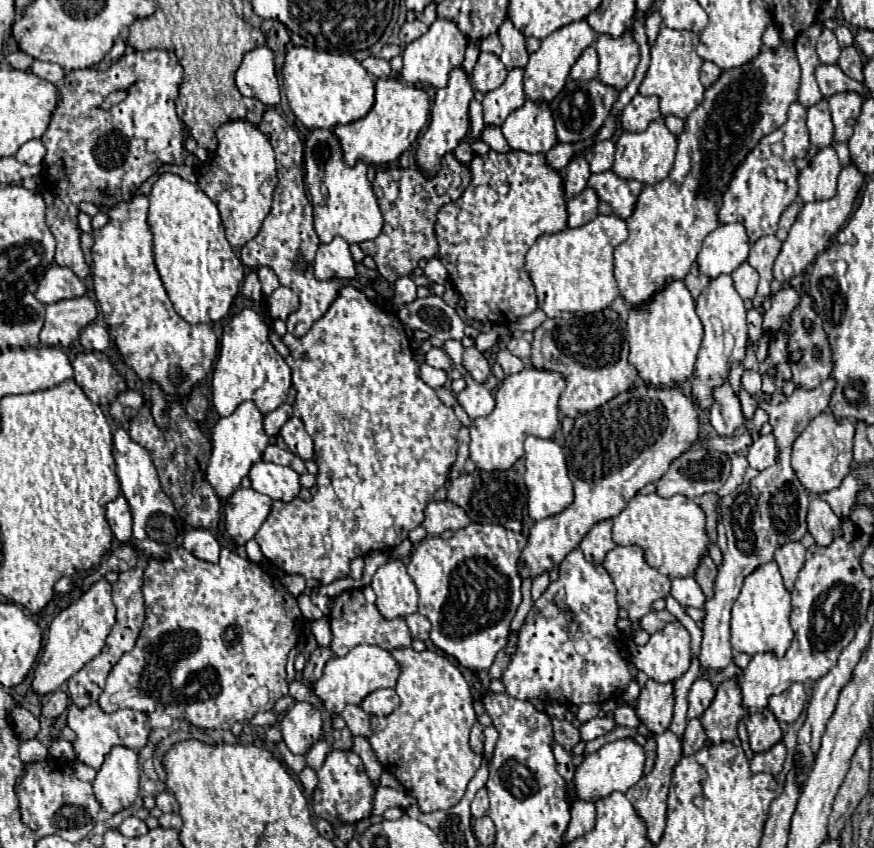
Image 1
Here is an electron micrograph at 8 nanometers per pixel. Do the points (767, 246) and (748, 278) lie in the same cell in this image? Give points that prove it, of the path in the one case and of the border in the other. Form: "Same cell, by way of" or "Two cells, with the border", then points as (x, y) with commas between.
Two cells, with the border (747, 262), (758, 272), (759, 275), (758, 288), (755, 297), (751, 300)

